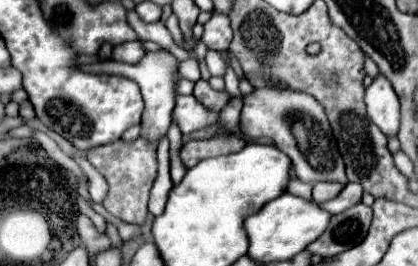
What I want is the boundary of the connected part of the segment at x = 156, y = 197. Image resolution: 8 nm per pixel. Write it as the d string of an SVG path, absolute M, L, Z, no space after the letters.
M163 136L157 147L158 177L154 181L152 193L150 193L150 213L160 215L164 211L164 203L168 199L168 193L172 189L170 179L169 140Z

